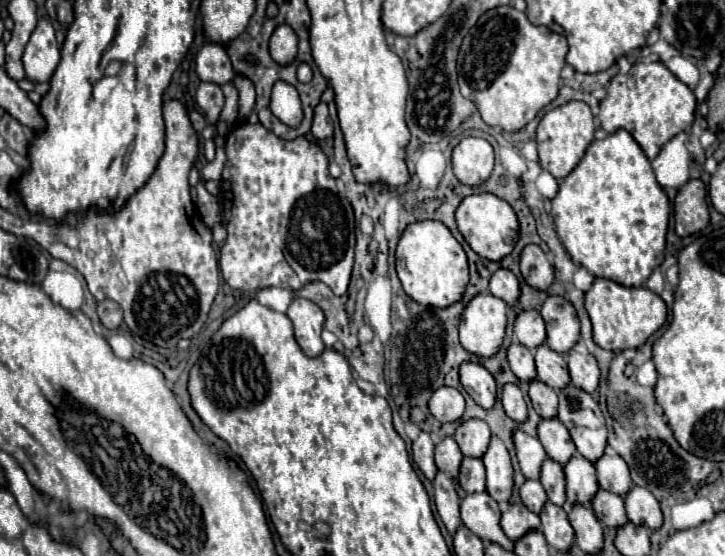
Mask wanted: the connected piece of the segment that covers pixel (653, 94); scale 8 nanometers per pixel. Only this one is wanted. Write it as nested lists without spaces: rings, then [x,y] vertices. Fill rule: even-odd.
[[[636,63],[634,75],[618,73],[608,87],[606,99],[600,103],[600,125],[606,133],[626,129],[638,141],[646,157],[652,161],[664,143],[674,135],[690,129],[694,123],[696,97],[676,75],[672,75],[662,63]]]

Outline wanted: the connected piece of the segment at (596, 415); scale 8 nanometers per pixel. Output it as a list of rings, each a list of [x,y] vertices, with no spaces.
[[[574,385],[560,389],[558,397],[558,419],[570,431],[570,437],[576,443],[578,453],[590,463],[596,463],[604,455],[608,439],[606,419],[600,411],[600,405],[592,399],[592,395],[580,391]]]

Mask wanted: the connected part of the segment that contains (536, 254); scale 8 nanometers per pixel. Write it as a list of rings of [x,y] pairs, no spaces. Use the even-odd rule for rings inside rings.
[[[528,245],[522,251],[520,271],[524,281],[536,291],[548,291],[554,281],[554,269],[538,245]]]

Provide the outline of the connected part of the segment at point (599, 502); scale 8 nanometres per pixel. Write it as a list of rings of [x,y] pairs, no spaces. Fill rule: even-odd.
[[[600,489],[592,501],[592,509],[598,521],[610,529],[618,529],[628,523],[624,499],[620,495],[612,495],[610,491]]]

